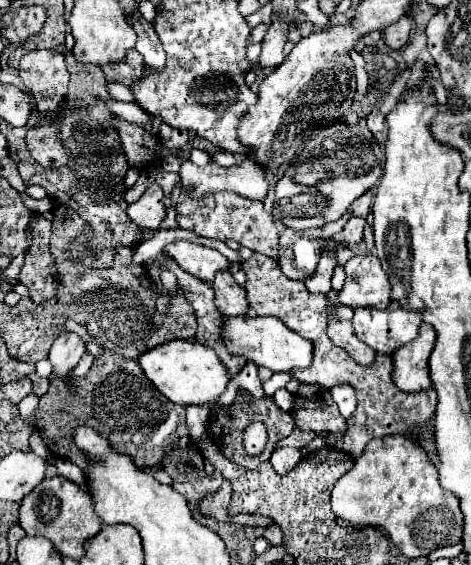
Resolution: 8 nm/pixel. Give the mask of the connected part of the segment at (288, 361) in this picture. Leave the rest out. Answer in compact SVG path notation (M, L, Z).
M232 316L222 322L222 340L230 354L244 356L256 366L270 368L272 372L290 372L294 368L306 368L312 362L312 342L288 330L280 320L270 316Z

